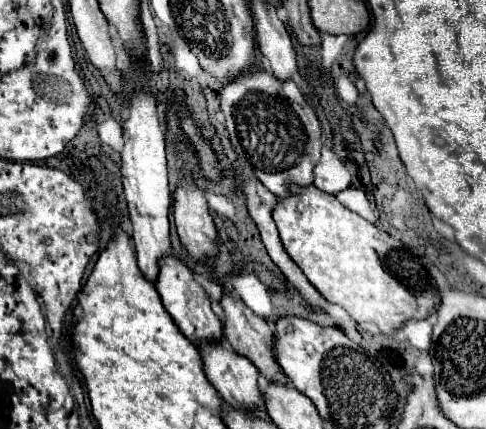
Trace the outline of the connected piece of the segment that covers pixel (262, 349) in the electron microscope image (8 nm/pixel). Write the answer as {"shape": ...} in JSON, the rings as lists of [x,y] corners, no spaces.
{"shape":[[[229,293],[223,295],[221,307],[223,307],[225,315],[227,315],[225,327],[223,327],[223,337],[231,343],[231,347],[233,347],[239,355],[247,357],[247,359],[259,369],[259,373],[261,373],[269,383],[283,383],[283,385],[287,385],[289,379],[287,379],[287,375],[283,373],[283,369],[279,367],[279,363],[277,363],[277,359],[275,359],[275,353],[273,353],[275,335],[273,335],[273,331],[269,329],[269,325],[267,325],[261,317],[257,317],[243,301],[235,301]]]}

